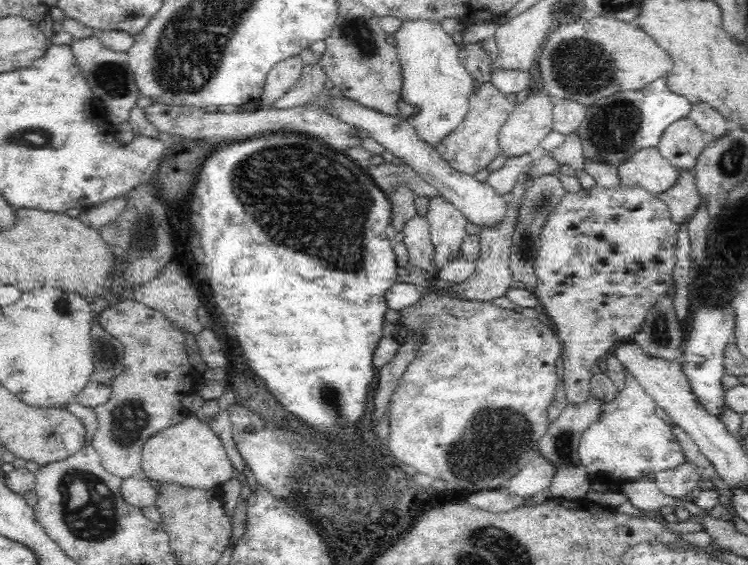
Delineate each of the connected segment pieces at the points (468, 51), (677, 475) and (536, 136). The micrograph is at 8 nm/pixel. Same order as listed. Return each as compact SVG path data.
M484 40L478 42L457 42L457 53L462 67L480 85L492 83L492 76L500 69L498 60L486 49Z
M688 461L686 466L680 466L676 470L653 473L651 477L664 496L674 498L694 492L694 489L698 488L697 480L700 479L694 465Z
M532 93L515 105L497 134L497 150L506 160L537 154L538 145L550 130L553 106L549 95Z

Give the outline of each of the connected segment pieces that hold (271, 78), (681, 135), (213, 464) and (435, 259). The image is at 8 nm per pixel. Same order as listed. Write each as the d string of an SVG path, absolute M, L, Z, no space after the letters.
M293 54L272 66L268 72L265 87L261 94L261 108L273 108L273 104L298 82L302 72L303 62L299 54Z
M683 118L664 129L656 147L672 166L693 170L705 146L704 131L692 120Z
M195 414L153 432L143 442L141 468L143 476L156 481L168 479L207 489L224 484L236 473L222 437Z
M432 198L426 215L431 244L430 265L436 273L460 258L467 218L460 209L443 198Z

